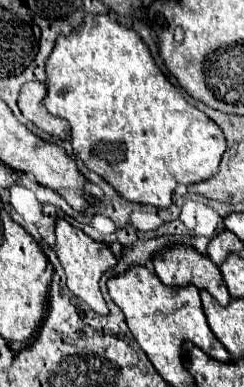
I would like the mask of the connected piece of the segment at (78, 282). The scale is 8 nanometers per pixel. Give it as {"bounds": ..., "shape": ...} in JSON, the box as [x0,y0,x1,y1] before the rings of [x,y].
{"bounds":[54,219,118,315],"shape":[[[58,219],[56,223],[56,243],[54,243],[54,251],[66,271],[68,277],[68,289],[80,297],[84,303],[88,303],[96,313],[100,315],[108,315],[108,305],[100,293],[100,277],[108,271],[114,269],[114,265],[118,263],[118,259],[114,257],[114,253],[110,251],[108,245],[98,243],[94,239],[90,239],[82,229],[70,225],[64,219]]]}

